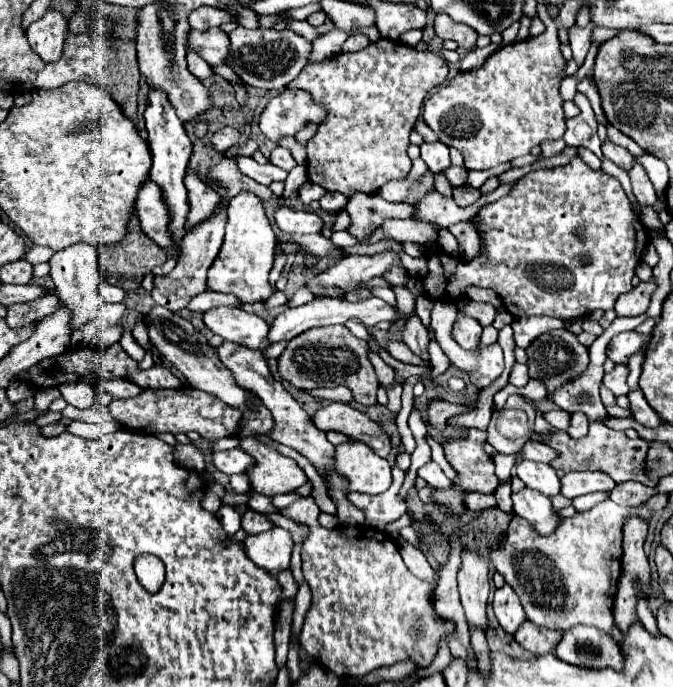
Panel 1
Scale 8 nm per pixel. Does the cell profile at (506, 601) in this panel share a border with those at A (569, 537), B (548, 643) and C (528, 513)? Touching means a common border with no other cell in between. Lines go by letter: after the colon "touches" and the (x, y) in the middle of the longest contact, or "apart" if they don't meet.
A: touches (519, 599)
B: touches (519, 627)
C: apart

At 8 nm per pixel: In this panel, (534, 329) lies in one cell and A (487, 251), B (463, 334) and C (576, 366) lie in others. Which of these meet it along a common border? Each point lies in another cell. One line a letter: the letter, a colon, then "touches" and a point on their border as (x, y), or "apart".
A: touches (541, 315)
B: apart
C: touches (544, 334)

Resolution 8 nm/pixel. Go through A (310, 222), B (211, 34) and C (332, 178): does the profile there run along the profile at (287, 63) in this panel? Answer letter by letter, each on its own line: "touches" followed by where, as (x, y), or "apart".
A: apart
B: touches (229, 48)
C: touches (297, 75)

